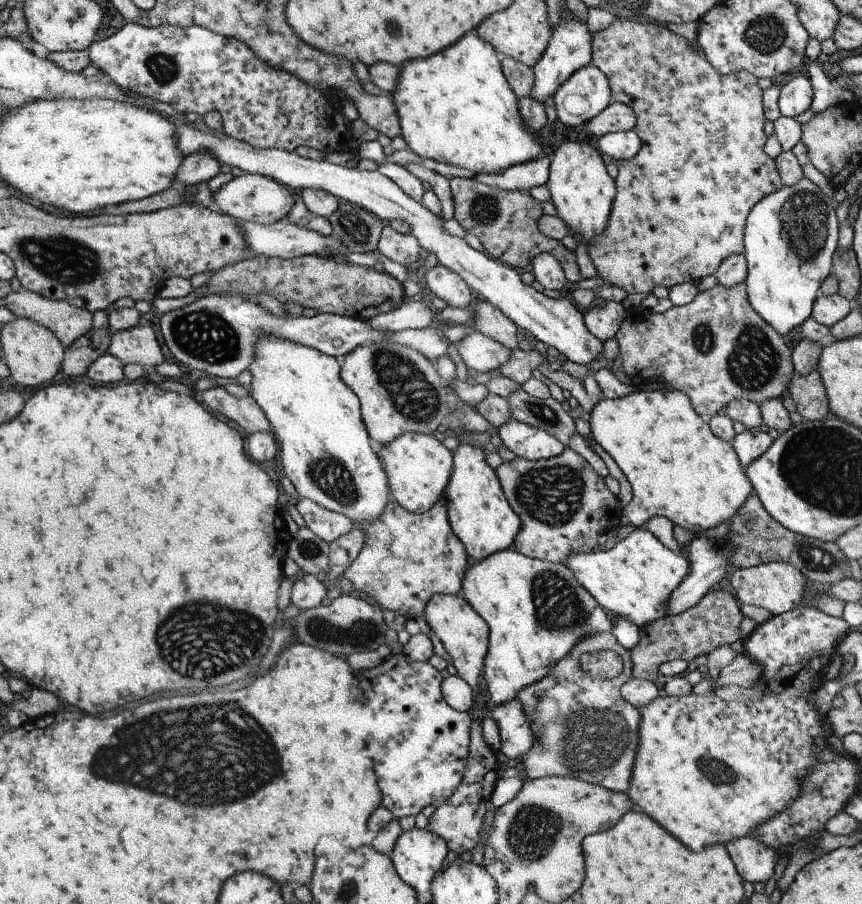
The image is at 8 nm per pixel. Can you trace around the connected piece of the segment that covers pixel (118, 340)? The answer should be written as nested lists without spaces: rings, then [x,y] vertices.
[[[142,322],[130,330],[112,332],[110,345],[106,345],[105,352],[124,365],[135,363],[142,367],[156,367],[164,363],[154,330]]]

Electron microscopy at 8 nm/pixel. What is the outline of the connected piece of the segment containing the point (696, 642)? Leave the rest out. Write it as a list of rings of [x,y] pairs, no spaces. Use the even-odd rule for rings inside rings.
[[[716,587],[689,610],[682,614],[668,615],[639,628],[640,642],[630,651],[633,677],[651,682],[658,679],[659,667],[672,660],[692,662],[698,656],[710,654],[718,646],[744,640],[740,632],[743,615],[740,604],[732,594]]]

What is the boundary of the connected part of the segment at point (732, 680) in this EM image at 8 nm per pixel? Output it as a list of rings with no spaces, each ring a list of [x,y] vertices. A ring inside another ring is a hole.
[[[738,654],[734,662],[726,666],[718,674],[718,687],[722,685],[742,686],[742,688],[752,689],[754,682],[760,678],[760,666],[750,662],[748,654]]]

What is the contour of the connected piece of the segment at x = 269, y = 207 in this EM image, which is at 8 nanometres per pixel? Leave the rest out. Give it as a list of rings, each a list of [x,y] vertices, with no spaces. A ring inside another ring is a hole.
[[[235,172],[233,180],[214,192],[213,205],[220,213],[232,216],[236,220],[270,225],[289,216],[288,212],[293,208],[294,200],[288,188],[273,179],[258,174]]]

